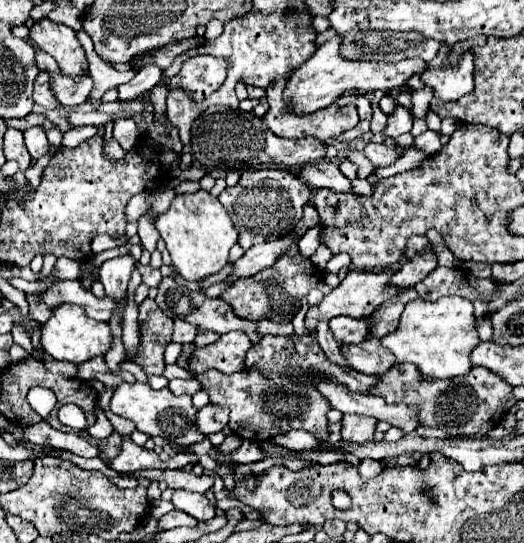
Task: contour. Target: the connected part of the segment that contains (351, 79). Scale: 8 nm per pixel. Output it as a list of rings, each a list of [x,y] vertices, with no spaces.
[[[334,36],[330,38],[326,44],[322,44],[314,56],[310,60],[306,60],[298,70],[294,70],[290,82],[286,84],[284,90],[284,98],[288,102],[294,104],[296,114],[310,114],[316,112],[320,108],[330,106],[336,98],[342,98],[346,94],[354,92],[372,92],[372,90],[392,90],[392,88],[400,88],[406,84],[406,80],[414,74],[422,74],[428,68],[428,62],[424,62],[422,58],[406,58],[400,62],[378,62],[378,60],[370,60],[370,62],[358,62],[358,60],[348,60],[344,56],[340,56],[340,46],[342,46],[342,38]]]

